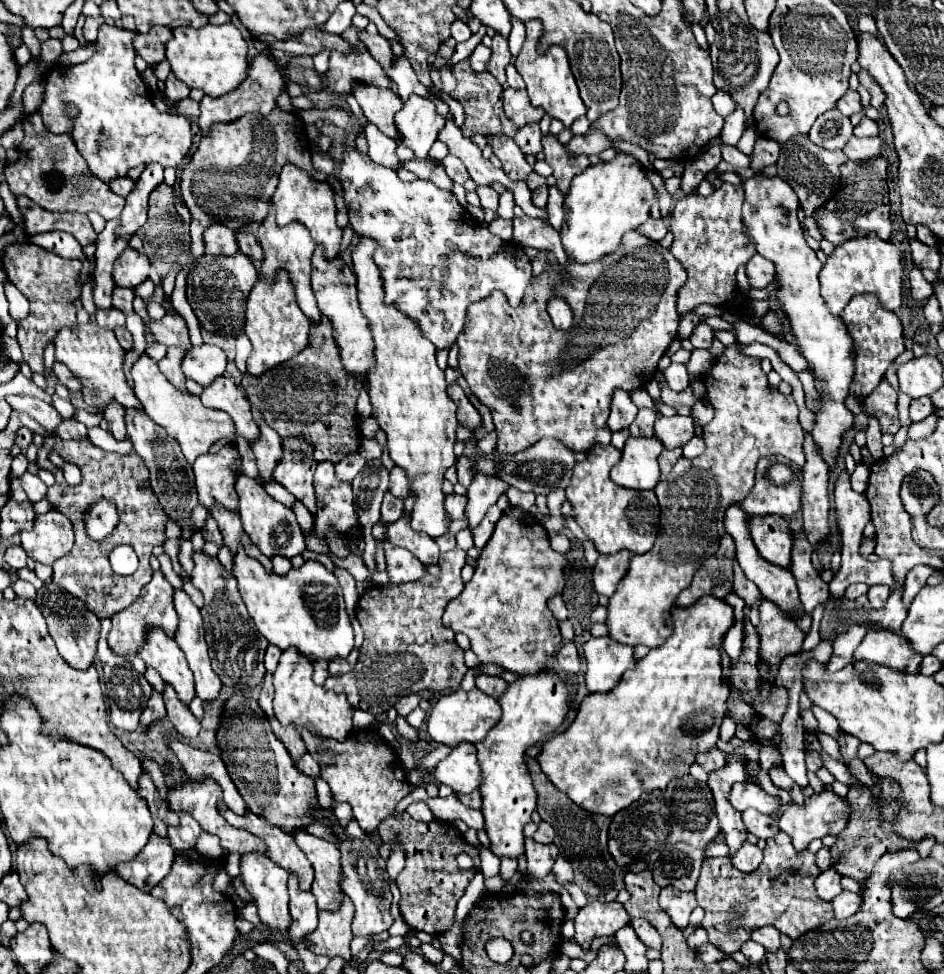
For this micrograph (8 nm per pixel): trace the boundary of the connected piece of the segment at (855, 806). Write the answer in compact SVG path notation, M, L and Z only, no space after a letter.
M878 778L876 786L880 788L880 804L876 804L872 790L862 784L862 786L850 786L848 790L848 800L852 804L852 812L850 812L850 822L846 824L846 828L838 834L836 844L832 846L832 866L842 874L842 876L850 876L858 882L864 882L868 878L868 874L872 874L874 864L878 862L878 858L882 858L886 852L898 852L898 850L906 850L906 848L916 848L918 842L914 840L906 840L900 838L894 832L894 818L896 812L902 810L902 802L900 802L900 788L896 786L896 782L888 782L888 778Z

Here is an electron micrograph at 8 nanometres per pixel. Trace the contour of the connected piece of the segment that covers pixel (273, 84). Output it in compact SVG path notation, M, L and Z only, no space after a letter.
M266 52L258 54L252 60L252 64L248 66L248 78L244 78L244 82L240 82L240 86L236 90L232 90L232 94L224 94L224 98L212 98L212 96L202 98L198 124L200 124L202 132L208 132L212 122L230 122L230 120L244 116L246 112L268 114L276 106L276 98L282 92L284 92L284 70L282 70L282 66L278 66L272 60L272 56L266 56Z

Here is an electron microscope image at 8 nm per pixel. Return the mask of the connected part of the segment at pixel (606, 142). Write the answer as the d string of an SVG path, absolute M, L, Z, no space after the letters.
M590 128L586 134L582 136L574 136L566 148L572 152L572 154L600 154L604 152L606 148L612 148L612 138L608 138L602 130L598 128Z

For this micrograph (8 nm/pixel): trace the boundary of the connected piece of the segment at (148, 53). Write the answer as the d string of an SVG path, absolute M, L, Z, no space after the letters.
M154 26L146 36L136 34L136 52L148 62L148 66L154 66L164 60L164 44L170 38L170 28Z

